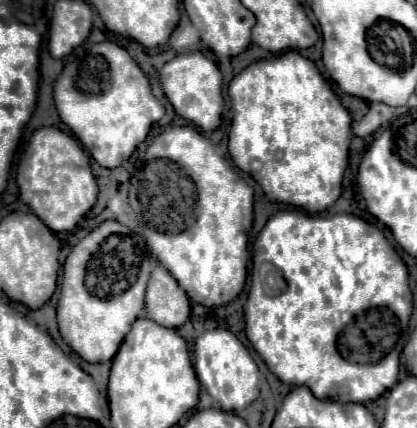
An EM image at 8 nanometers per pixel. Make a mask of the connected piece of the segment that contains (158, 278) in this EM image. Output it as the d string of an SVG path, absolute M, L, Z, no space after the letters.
M161 265L151 271L151 279L145 293L145 309L155 323L171 329L181 327L189 319L191 309L185 291Z

